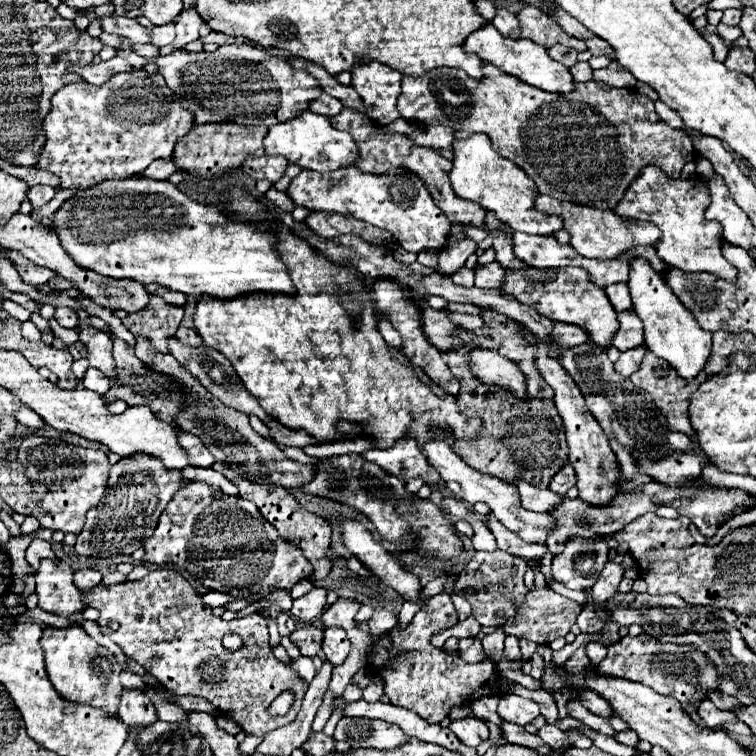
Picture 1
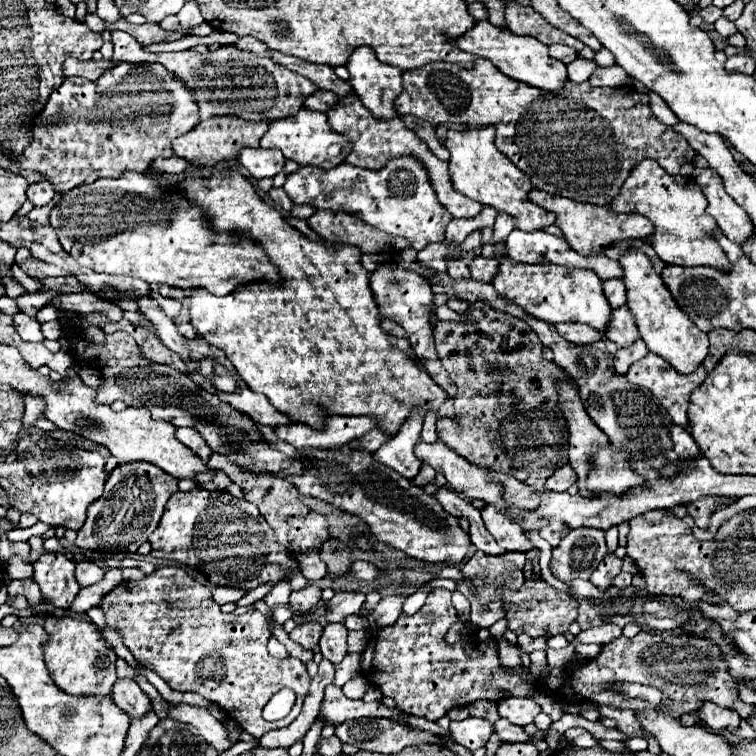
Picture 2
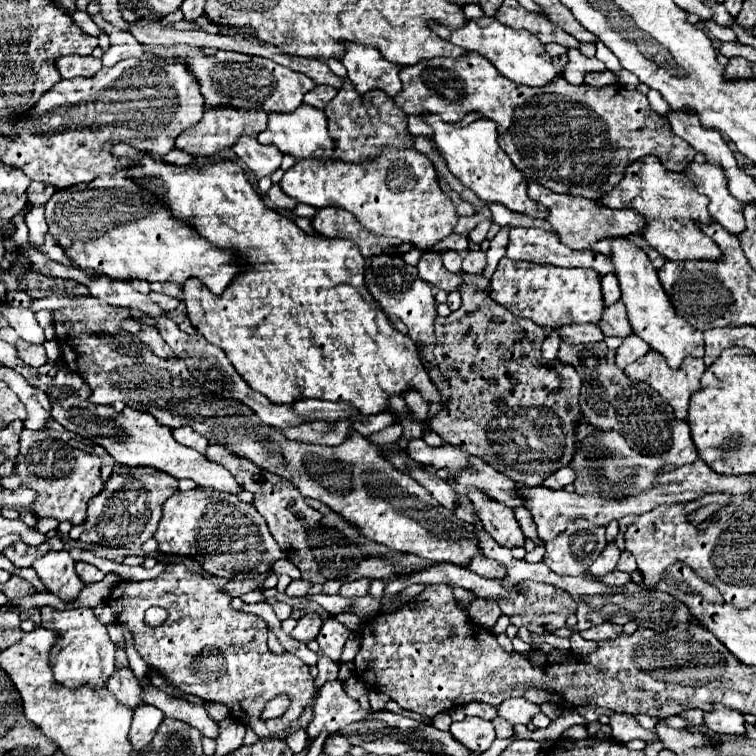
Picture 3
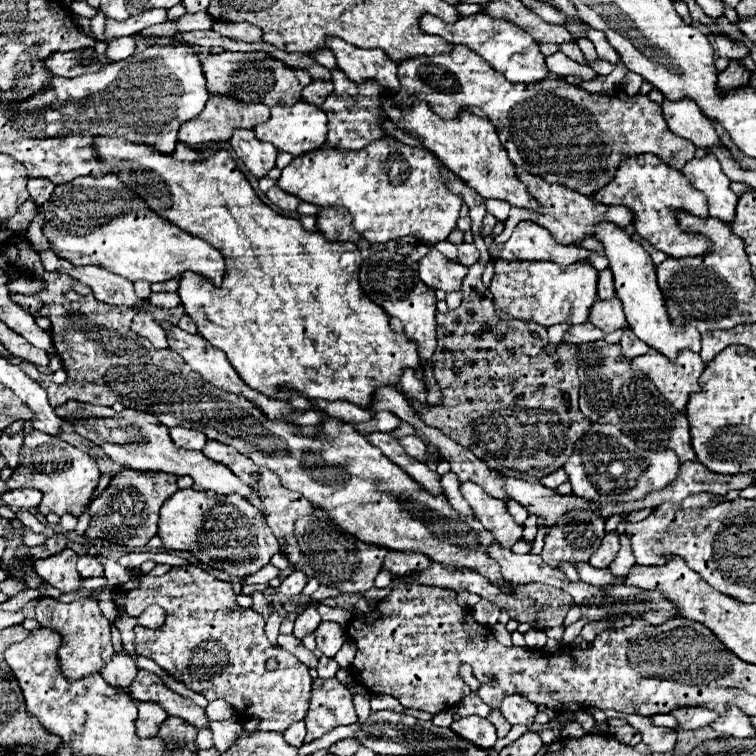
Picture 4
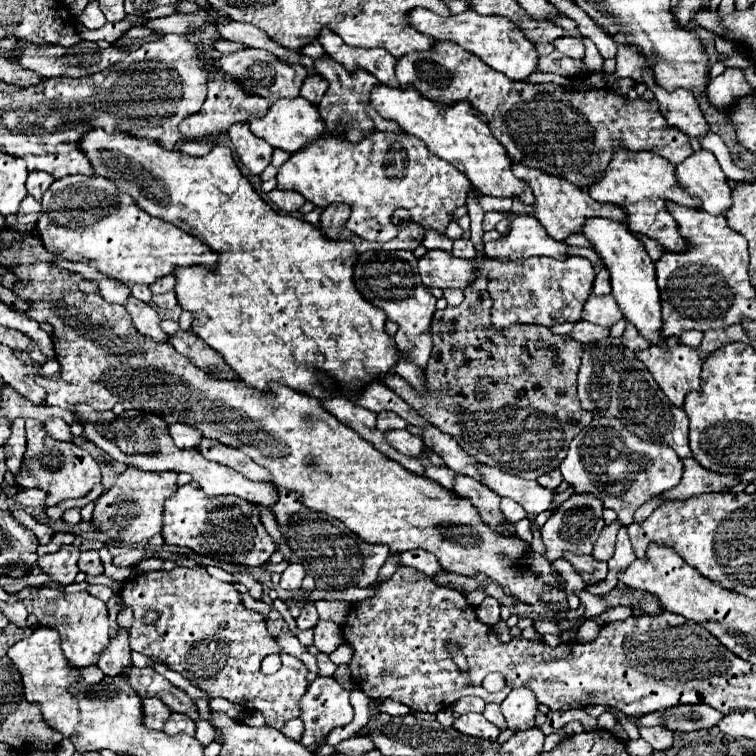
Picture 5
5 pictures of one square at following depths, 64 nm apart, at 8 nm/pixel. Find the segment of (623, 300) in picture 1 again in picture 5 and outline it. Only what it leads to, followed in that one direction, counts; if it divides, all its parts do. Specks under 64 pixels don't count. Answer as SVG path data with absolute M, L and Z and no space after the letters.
M600 268L598 270L598 276L594 280L594 294L598 296L604 296L604 294L610 294L610 274L606 268Z

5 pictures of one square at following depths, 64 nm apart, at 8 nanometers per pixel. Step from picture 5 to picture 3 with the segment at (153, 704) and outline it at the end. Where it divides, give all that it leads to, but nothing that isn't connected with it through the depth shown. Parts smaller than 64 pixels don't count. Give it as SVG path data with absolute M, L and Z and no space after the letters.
M144 704L144 706L136 708L132 728L130 728L130 734L128 734L128 738L132 740L132 748L142 750L144 746L148 746L162 720L164 720L164 714L154 706Z

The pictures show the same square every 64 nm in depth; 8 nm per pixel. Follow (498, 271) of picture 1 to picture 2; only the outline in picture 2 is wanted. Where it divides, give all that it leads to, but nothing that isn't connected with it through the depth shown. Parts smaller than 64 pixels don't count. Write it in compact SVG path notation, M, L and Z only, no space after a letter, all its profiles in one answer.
M478 256L478 258L474 258L472 264L470 264L472 278L478 280L478 282L492 284L492 276L496 276L498 266L500 266L500 260L486 260L486 258Z

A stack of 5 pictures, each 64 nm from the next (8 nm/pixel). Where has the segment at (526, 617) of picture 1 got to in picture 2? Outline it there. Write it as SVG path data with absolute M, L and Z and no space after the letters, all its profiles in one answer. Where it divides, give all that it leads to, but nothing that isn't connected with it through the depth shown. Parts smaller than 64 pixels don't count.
M542 580L525 581L520 592L510 592L504 588L502 594L508 610L508 630L512 630L514 634L528 634L532 638L538 638L538 636L552 638L556 634L564 634L578 616L576 598L554 590L550 584Z

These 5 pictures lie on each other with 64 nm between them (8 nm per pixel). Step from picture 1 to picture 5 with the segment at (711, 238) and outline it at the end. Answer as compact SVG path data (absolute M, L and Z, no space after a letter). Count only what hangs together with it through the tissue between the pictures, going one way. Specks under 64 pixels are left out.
M616 150L608 172L602 176L600 182L588 188L588 194L596 202L610 202L628 212L626 224L632 232L644 234L652 240L656 240L664 250L668 252L682 252L688 248L688 242L680 236L678 224L672 218L672 214L666 210L666 202L676 202L680 206L688 208L700 208L700 200L696 196L688 196L680 184L676 184L674 166L664 160L662 156L656 156L654 152L630 152L630 150Z

